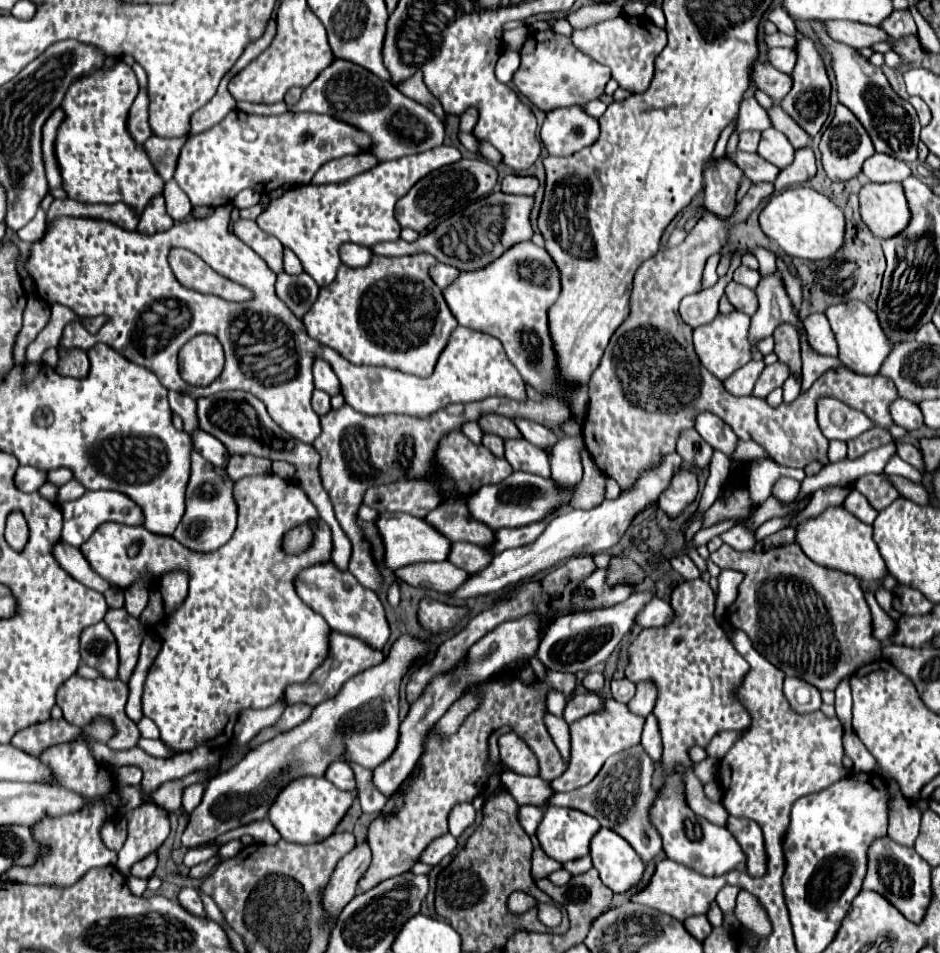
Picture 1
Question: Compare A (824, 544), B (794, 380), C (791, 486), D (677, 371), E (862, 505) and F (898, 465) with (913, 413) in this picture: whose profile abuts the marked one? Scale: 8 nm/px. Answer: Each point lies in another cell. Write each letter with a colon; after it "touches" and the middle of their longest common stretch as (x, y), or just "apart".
A: apart
B: apart
C: apart
D: touches (889, 410)
E: apart
F: apart

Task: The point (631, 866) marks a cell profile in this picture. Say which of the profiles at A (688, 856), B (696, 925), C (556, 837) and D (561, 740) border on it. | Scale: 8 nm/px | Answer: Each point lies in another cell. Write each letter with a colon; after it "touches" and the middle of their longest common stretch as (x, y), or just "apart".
A: apart
B: apart
C: touches (592, 838)
D: apart

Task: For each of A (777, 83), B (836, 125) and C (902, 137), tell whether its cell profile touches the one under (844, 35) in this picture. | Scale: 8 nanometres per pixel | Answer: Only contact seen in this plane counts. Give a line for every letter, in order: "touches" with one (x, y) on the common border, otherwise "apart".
A: apart
B: apart
C: touches (836, 39)

